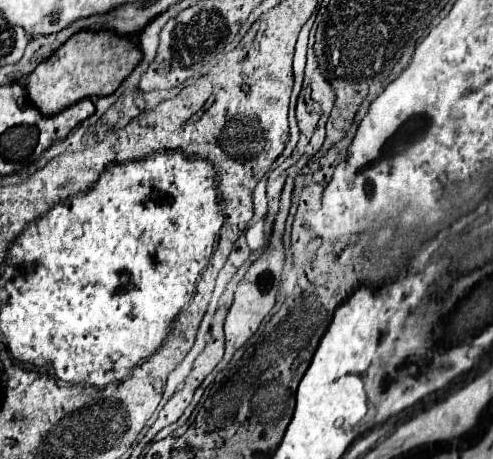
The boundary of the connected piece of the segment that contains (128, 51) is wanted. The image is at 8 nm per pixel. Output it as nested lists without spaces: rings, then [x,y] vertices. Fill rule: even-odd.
[[[109,30],[101,32],[77,32],[69,38],[51,58],[41,62],[23,82],[31,102],[39,108],[41,114],[53,116],[79,100],[93,96],[113,94],[119,84],[131,74],[139,64],[141,50],[137,42],[127,36],[115,36]]]

